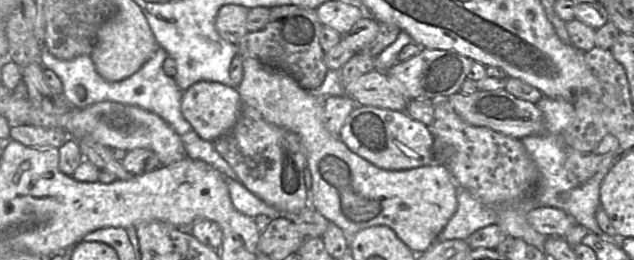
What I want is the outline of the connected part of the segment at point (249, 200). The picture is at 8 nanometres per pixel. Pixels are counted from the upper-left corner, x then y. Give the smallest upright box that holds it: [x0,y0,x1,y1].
[225,176,287,220]

